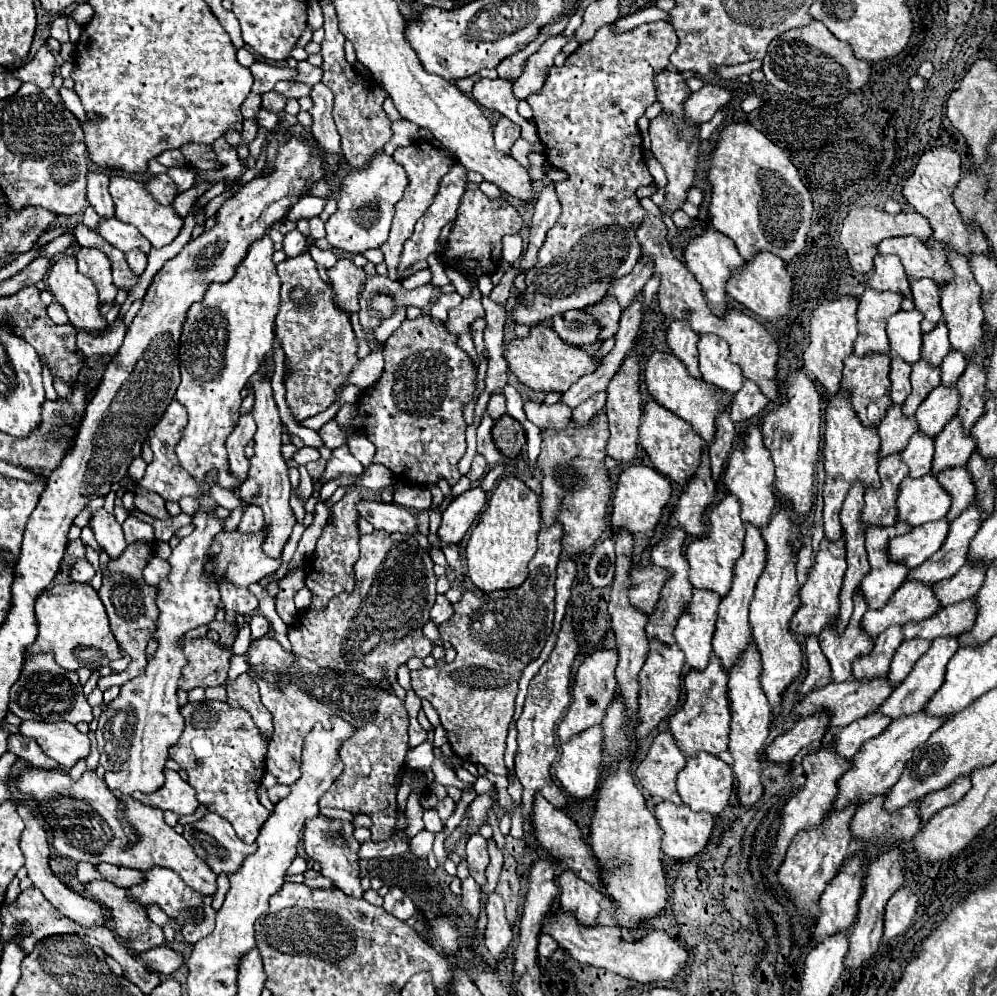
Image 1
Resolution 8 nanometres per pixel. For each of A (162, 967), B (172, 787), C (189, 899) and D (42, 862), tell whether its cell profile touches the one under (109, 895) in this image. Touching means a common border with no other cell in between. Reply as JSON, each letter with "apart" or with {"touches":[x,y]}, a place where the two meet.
{"A":{"touches":[152,948]},"B":"apart","C":{"touches":[135,899]},"D":{"touches":[97,902]}}

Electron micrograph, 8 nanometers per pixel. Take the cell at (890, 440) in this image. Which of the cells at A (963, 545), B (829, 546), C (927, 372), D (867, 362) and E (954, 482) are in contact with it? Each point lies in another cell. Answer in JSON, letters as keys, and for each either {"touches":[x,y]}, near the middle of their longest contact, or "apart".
{"A":"apart","B":"apart","C":{"touches":[906,414]},"D":{"touches":[884,416]},"E":"apart"}

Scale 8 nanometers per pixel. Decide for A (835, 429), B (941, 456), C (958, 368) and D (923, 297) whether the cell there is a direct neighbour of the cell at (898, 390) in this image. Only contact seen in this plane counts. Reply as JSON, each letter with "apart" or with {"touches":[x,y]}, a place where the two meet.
{"A":"apart","B":"apart","C":"apart","D":"apart"}

